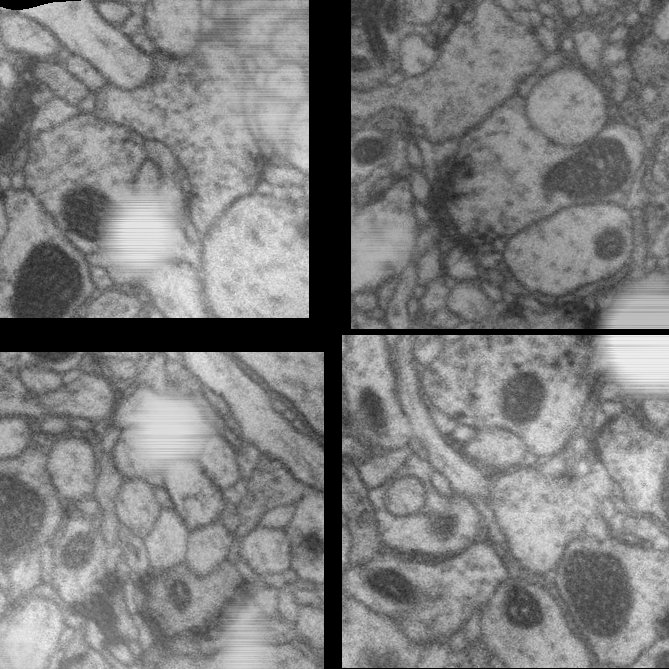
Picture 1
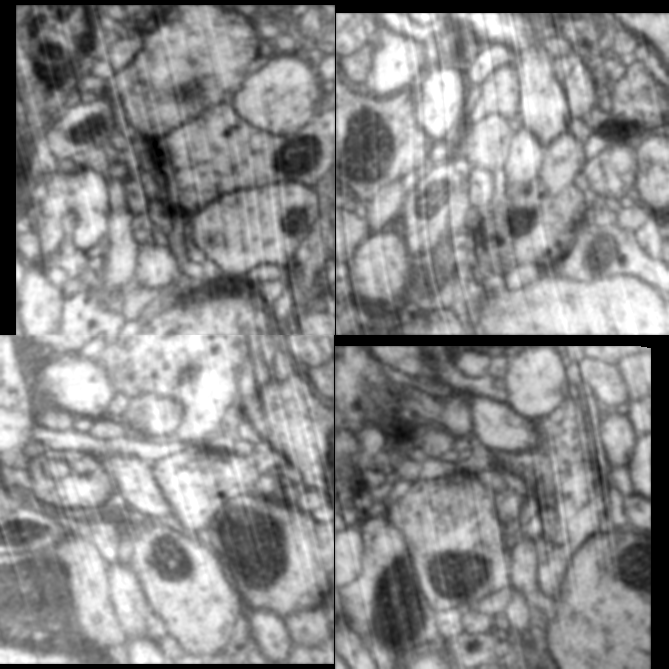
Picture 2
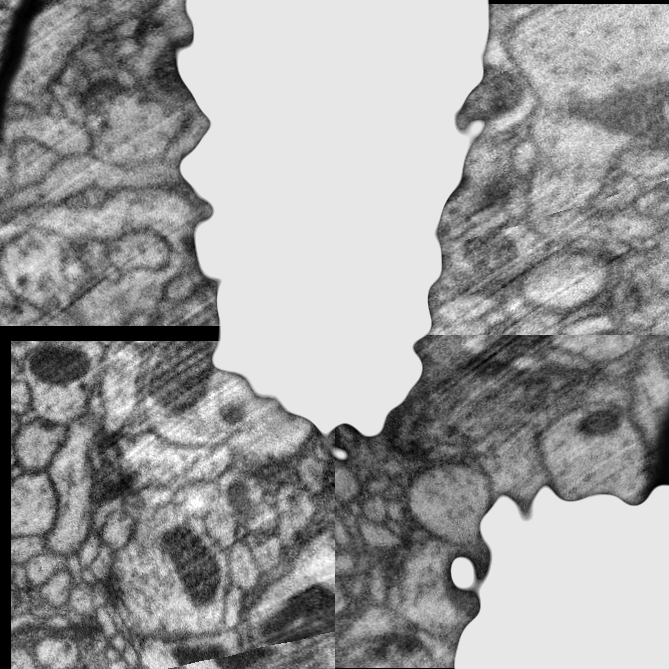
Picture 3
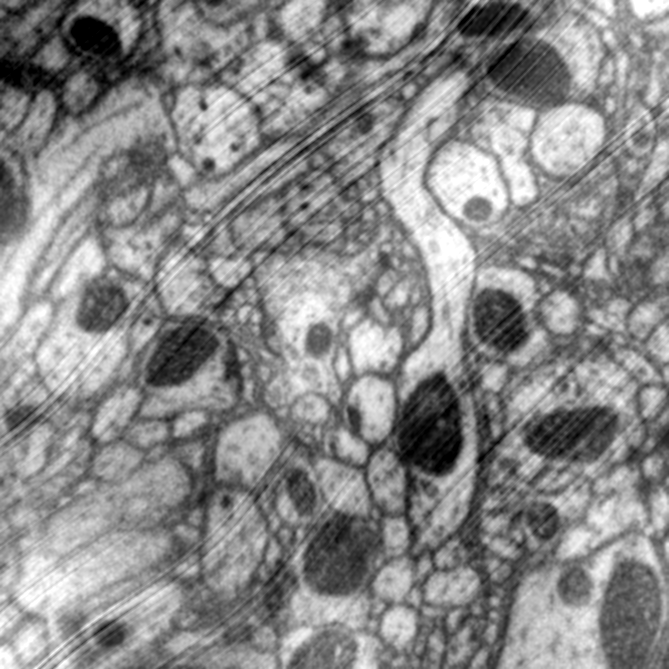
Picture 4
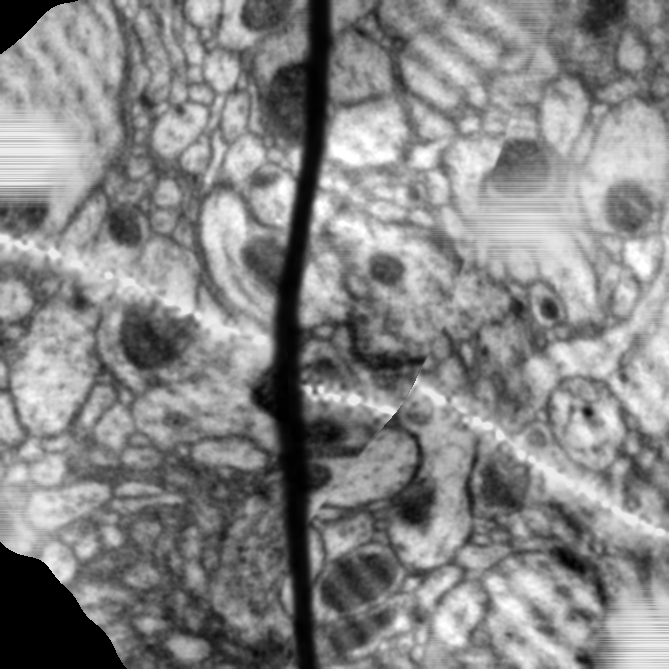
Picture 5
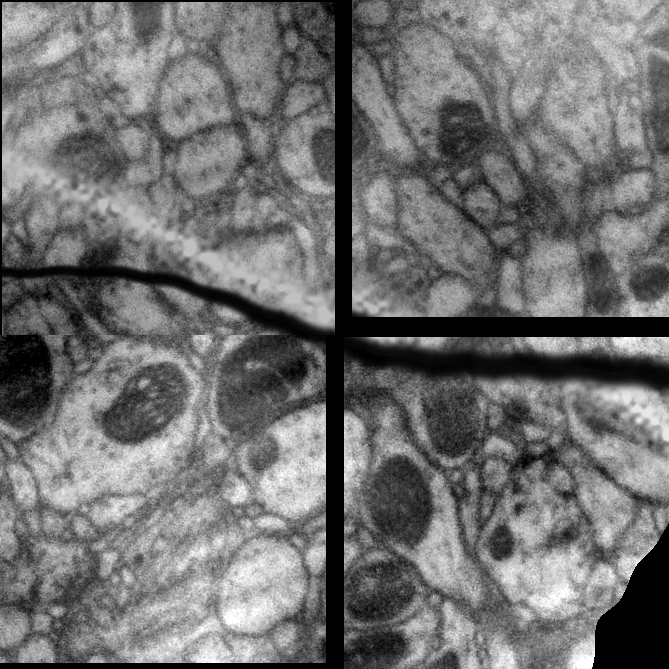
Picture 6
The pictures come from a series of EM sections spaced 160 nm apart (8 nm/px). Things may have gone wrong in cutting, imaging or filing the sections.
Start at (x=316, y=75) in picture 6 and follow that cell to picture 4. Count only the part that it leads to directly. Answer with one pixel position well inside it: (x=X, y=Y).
(x=111, y=461)

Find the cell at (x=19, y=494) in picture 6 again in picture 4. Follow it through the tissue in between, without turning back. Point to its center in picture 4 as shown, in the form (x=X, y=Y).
(x=662, y=347)

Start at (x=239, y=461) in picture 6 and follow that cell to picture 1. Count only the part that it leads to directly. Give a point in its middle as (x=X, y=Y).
(x=581, y=245)

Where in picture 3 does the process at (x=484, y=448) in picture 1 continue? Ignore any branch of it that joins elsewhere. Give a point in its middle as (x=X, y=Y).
(x=33, y=159)

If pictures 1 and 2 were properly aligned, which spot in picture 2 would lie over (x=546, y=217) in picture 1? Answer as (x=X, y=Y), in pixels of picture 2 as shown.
(x=237, y=196)

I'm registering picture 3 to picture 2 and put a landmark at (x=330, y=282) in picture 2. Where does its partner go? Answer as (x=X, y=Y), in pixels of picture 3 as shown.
(x=668, y=373)

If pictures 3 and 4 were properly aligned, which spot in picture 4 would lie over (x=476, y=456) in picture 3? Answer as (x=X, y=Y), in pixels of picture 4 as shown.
(x=546, y=184)

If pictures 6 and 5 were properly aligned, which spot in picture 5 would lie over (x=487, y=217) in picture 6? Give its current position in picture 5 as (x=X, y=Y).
(x=622, y=307)

